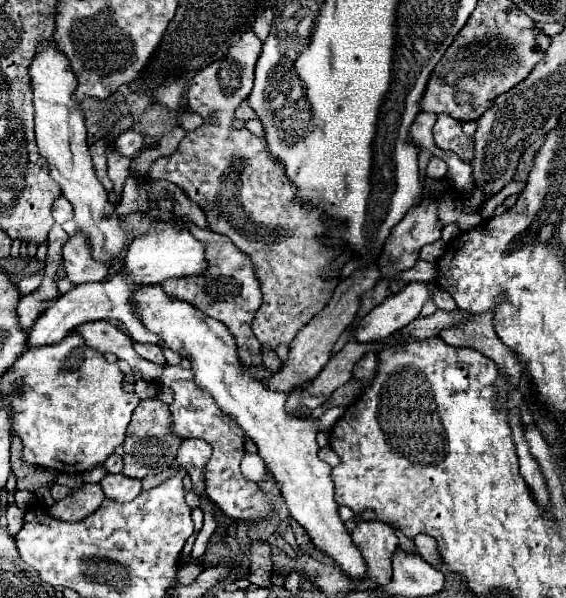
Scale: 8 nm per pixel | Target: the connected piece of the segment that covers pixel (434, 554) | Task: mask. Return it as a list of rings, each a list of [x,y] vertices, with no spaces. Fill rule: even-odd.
[[[417,534],[417,536],[413,538],[413,542],[415,542],[417,552],[419,552],[431,566],[439,568],[439,566],[443,564],[443,558],[441,558],[441,554],[439,554],[439,550],[437,550],[437,542],[435,542],[431,536],[427,536],[427,534]]]

